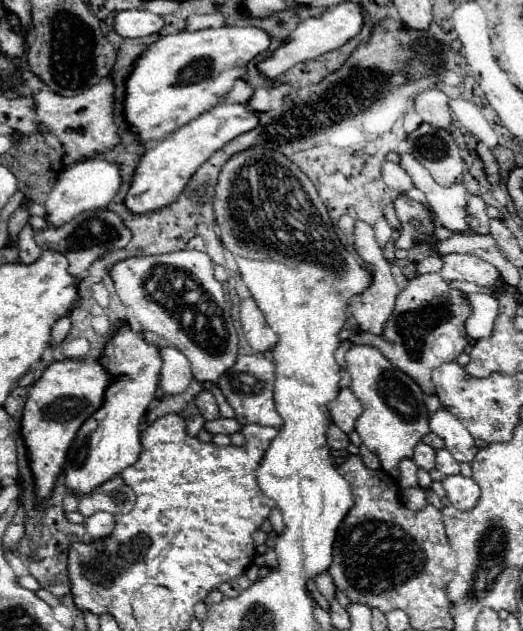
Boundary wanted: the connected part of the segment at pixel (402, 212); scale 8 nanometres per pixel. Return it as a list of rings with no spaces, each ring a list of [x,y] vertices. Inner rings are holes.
[[[402,194],[396,196],[394,206],[396,206],[396,216],[402,222],[402,234],[396,242],[396,248],[404,248],[404,250],[416,248],[424,244],[428,236],[434,234],[436,222],[432,212],[426,206]]]

